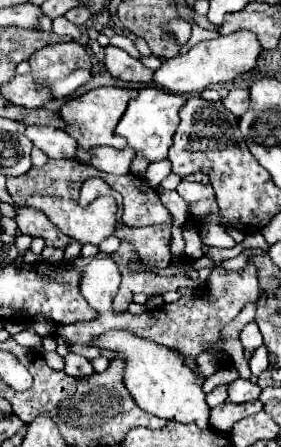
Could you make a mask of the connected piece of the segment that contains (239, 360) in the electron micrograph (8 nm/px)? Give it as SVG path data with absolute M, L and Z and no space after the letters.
M248 303L248 307L244 307L240 311L240 315L232 323L224 325L220 331L220 335L222 335L221 348L230 353L230 357L234 359L234 367L238 369L242 379L250 379L250 367L244 357L244 347L240 343L240 331L246 323L250 323L254 319L254 313L256 313L256 303Z

